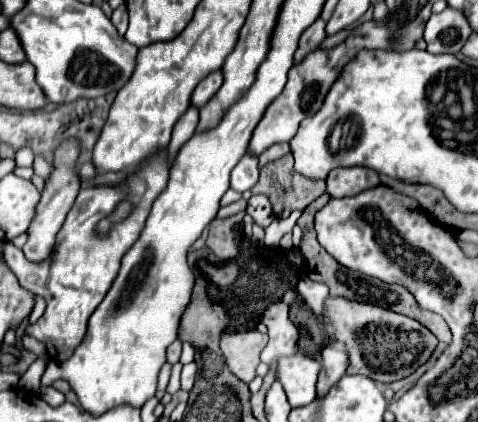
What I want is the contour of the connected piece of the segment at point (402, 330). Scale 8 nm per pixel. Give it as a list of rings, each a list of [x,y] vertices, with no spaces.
[[[326,297],[322,321],[334,329],[336,341],[346,345],[348,373],[358,373],[382,383],[392,383],[414,373],[428,361],[432,349],[438,345],[438,339],[418,321],[372,303],[358,303],[346,297]]]

